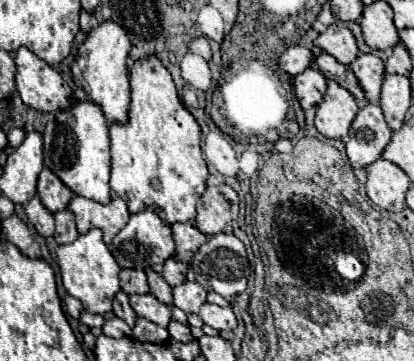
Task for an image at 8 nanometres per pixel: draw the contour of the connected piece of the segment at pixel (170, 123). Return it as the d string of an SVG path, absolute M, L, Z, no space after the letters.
M152 54L144 56L130 66L130 86L132 86L132 102L128 110L126 122L114 122L110 124L110 148L112 148L112 176L110 176L110 188L128 202L130 214L136 214L148 206L160 210L160 216L168 222L188 222L196 218L196 202L206 190L208 180L208 166L202 156L200 148L200 136L202 130L196 122L196 118L188 112L188 108L182 104L176 84L168 72L168 68L162 64L162 60Z

